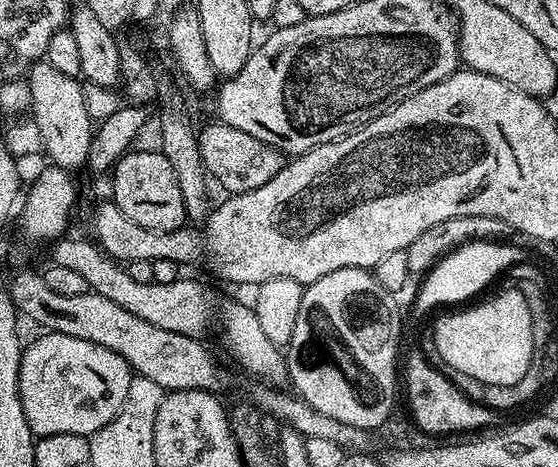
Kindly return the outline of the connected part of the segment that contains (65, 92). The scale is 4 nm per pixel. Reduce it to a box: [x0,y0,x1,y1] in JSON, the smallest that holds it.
[28,59,95,169]

